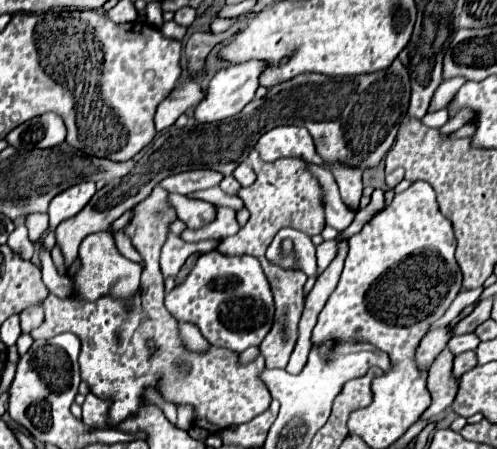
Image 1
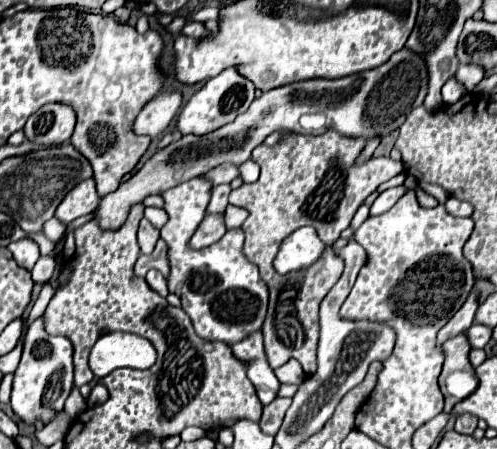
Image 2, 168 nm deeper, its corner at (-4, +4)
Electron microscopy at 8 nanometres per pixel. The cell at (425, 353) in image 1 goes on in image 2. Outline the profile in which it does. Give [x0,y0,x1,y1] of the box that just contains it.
[438,290,478,344]

